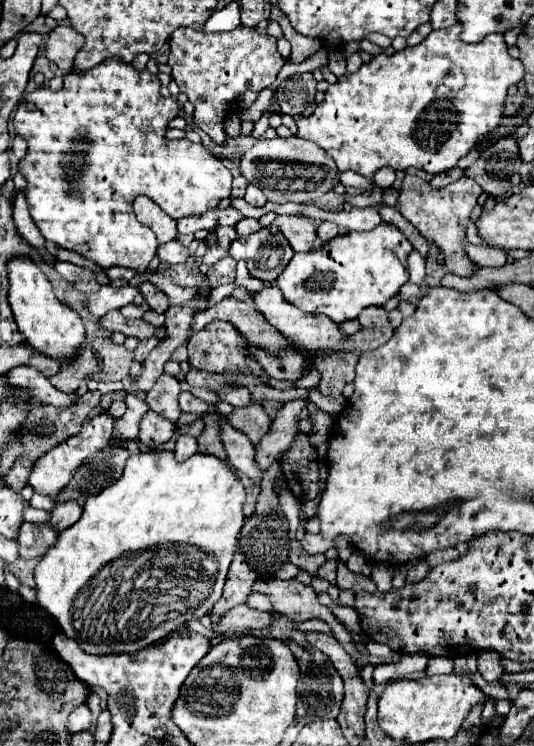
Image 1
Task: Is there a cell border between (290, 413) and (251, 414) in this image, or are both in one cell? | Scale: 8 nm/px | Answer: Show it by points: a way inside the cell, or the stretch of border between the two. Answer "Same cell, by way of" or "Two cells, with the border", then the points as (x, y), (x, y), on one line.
Two cells, with the border (255, 446), (269, 433), (271, 427), (271, 420)

